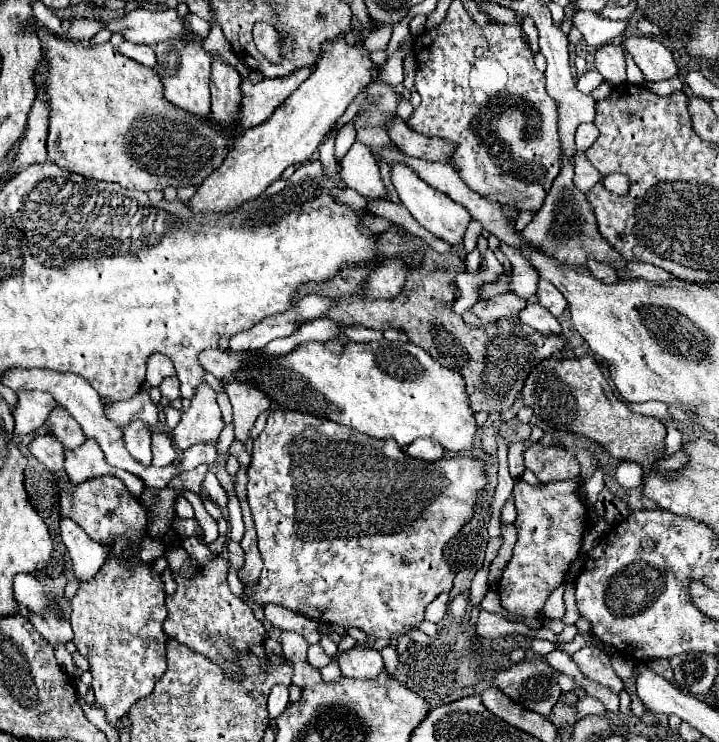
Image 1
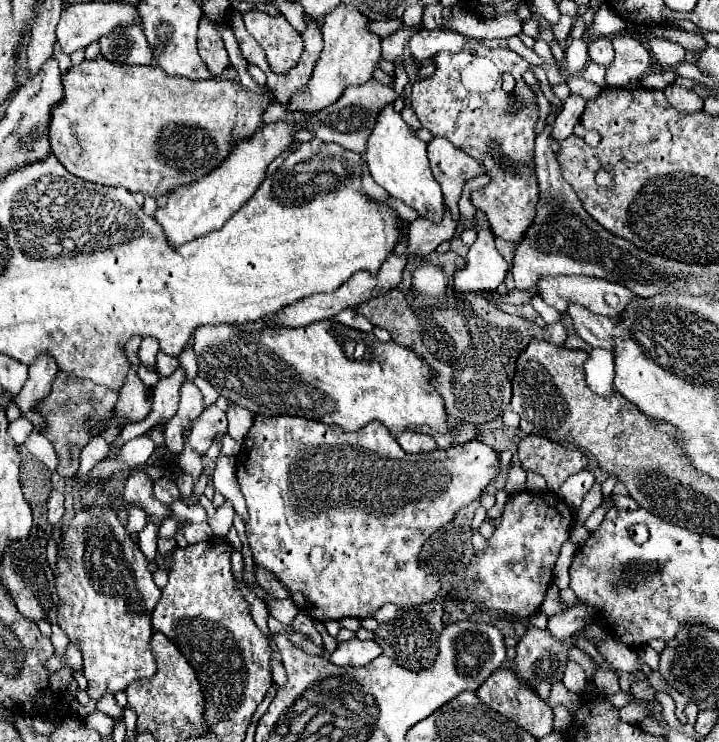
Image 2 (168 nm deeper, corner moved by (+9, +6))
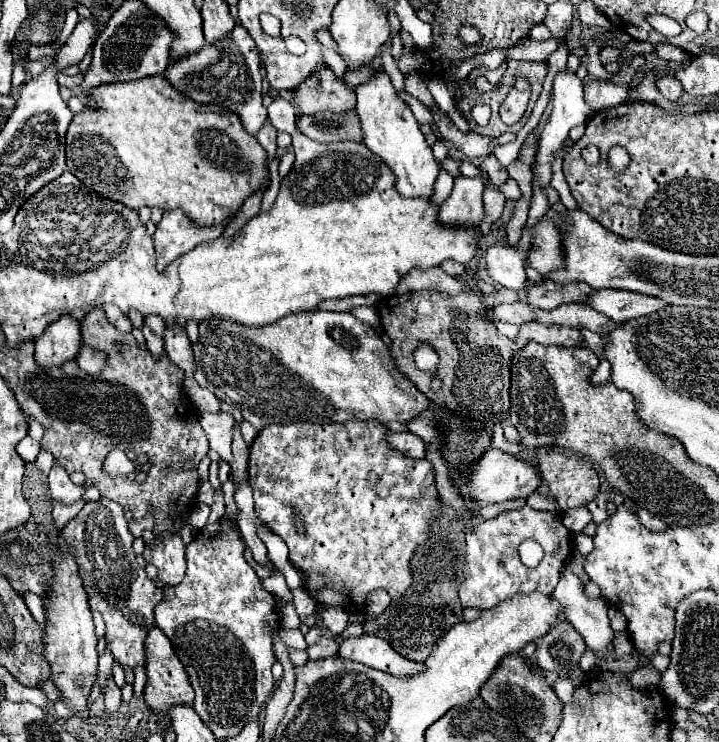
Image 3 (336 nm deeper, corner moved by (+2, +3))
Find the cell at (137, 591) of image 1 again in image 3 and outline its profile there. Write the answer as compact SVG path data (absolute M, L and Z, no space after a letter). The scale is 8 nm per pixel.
M99 498L95 502L85 502L83 510L61 530L61 542L71 546L83 586L89 594L91 610L103 614L107 624L107 644L113 652L113 658L121 666L135 668L145 662L145 636L155 626L153 608L161 602L163 592L147 576L147 572L135 562L133 554L133 536L127 528L123 508L109 500Z

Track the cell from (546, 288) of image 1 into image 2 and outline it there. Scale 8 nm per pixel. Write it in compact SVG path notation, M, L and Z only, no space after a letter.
M556 275L556 277L540 277L538 281L538 289L540 289L540 297L554 309L558 309L560 313L564 313L568 309L568 303L580 303L586 309L590 309L592 313L598 315L608 315L608 317L616 317L624 311L624 307L634 299L632 291L626 289L620 283L612 283L600 277L586 277L586 275L578 275L578 277L564 277L564 275Z

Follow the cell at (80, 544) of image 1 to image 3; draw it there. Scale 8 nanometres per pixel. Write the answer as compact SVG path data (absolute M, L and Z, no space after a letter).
M55 464L49 472L49 490L51 490L53 498L63 504L73 504L73 502L81 500L85 494L85 490L81 486L75 486L69 480L69 474L65 474L63 466L59 466L59 464Z

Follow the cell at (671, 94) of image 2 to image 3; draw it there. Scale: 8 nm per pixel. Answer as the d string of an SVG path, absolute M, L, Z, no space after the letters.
M663 74L663 76L657 78L657 88L659 88L659 92L661 92L667 100L673 100L673 102L677 102L677 100L683 96L683 86L681 86L681 82L679 82L677 78L669 76L669 74Z

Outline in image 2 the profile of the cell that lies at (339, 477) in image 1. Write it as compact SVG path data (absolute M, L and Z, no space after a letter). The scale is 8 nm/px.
M256 415L254 425L250 427L244 445L240 449L238 455L238 467L236 467L236 477L240 483L240 491L246 499L248 505L248 519L246 519L246 537L252 549L252 557L256 567L262 567L266 571L270 571L290 593L290 599L300 607L302 613L306 613L308 617L312 617L314 621L338 621L344 617L354 617L354 619L364 619L364 617L374 617L374 613L386 605L386 603L394 603L394 605L424 605L430 603L438 591L440 591L440 581L438 577L426 573L420 567L420 559L418 553L424 545L424 541L438 531L440 527L444 527L446 523L450 523L456 513L470 505L472 501L476 501L482 491L486 489L486 485L498 475L498 453L484 445L482 441L468 441L462 445L452 445L450 449L436 449L432 453L416 453L410 455L406 451L402 451L402 447L398 445L398 441L390 435L390 431L374 421L368 423L366 427L354 431L354 433L346 433L342 431L342 427L338 425L326 425L320 421L310 421L304 417L292 417L292 415L278 415L278 417L266 417L266 415Z

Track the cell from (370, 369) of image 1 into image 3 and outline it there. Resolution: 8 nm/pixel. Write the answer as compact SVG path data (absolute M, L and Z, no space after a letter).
M309 310L309 312L299 312L299 314L289 314L283 316L279 320L275 320L273 324L267 326L259 326L259 328L249 328L243 326L239 322L227 320L227 318L205 318L199 322L199 338L197 342L193 342L193 352L195 352L195 380L201 388L207 388L209 392L213 392L221 402L225 400L227 404L233 404L235 408L241 410L243 418L247 422L251 422L253 426L269 426L269 424L293 424L293 422L313 422L313 424L331 424L331 422L345 422L349 418L357 418L357 420L369 420L375 418L379 422L389 422L389 420L399 420L399 422L409 422L415 416L419 416L419 412L427 410L429 400L415 388L413 382L409 382L393 364L393 358L389 354L389 348L383 344L383 340L377 336L377 332L371 328L369 332L369 324L357 320L353 314L341 314L341 312L325 312L325 310Z

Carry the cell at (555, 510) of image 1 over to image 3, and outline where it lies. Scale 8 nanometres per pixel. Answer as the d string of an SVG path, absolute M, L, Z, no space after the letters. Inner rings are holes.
M523 506L519 510L503 512L493 520L483 520L473 532L467 532L467 554L463 566L465 582L459 588L461 604L465 608L487 610L511 598L513 594L527 594L533 590L551 594L559 582L559 572L573 548L573 538L563 526L559 514L539 512ZM527 538L537 540L545 548L545 558L539 562L537 568L527 568L519 560L517 548Z

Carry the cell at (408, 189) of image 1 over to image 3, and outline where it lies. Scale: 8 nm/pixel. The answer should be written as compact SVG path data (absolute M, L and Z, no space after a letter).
M375 72L371 80L363 82L355 90L357 94L357 116L361 118L363 144L377 156L381 156L397 176L397 190L403 196L431 196L433 184L439 174L439 164L433 158L425 136L419 130L415 116L411 114L407 102L403 102L391 84L387 72Z

